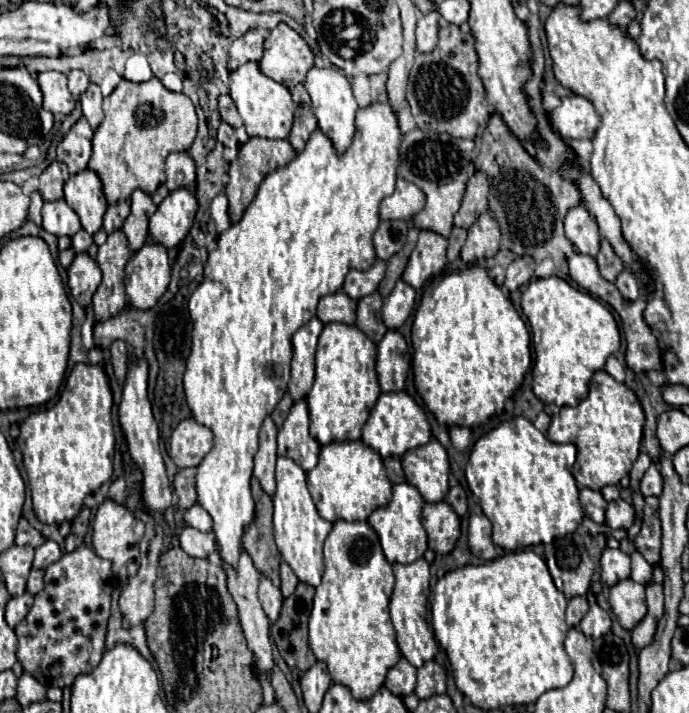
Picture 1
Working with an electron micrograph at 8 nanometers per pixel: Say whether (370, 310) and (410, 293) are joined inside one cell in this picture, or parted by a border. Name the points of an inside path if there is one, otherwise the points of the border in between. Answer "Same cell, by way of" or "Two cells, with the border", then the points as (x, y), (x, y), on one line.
Two cells, with the border (384, 300), (381, 309), (382, 320), (383, 323), (386, 325), (386, 328), (389, 329)

